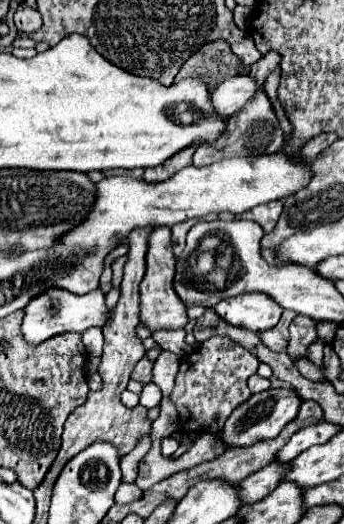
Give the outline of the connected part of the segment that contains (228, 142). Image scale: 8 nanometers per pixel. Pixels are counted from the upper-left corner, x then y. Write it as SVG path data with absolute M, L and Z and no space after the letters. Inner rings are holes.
M267 53L261 61L257 61L251 67L251 77L257 81L257 93L255 97L243 107L239 109L235 115L231 115L227 119L227 127L223 131L223 135L211 143L201 143L193 155L193 165L195 167L205 167L211 165L213 161L225 159L225 157L257 157L257 155L273 155L277 151L281 151L281 147L285 145L283 139L283 129L279 125L279 119L275 115L275 109L263 89L263 83L267 79L267 75L279 65L279 59L275 53Z

